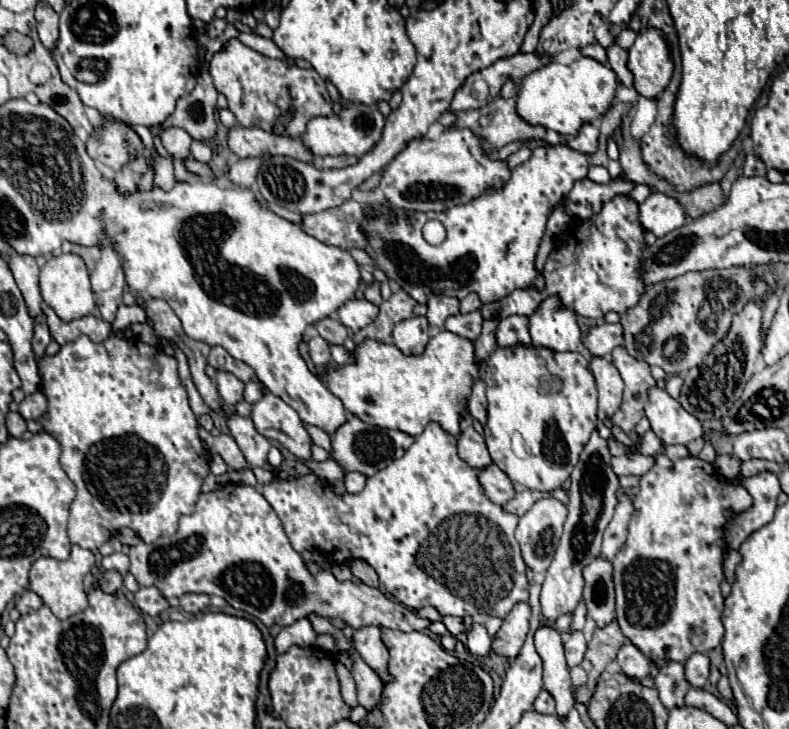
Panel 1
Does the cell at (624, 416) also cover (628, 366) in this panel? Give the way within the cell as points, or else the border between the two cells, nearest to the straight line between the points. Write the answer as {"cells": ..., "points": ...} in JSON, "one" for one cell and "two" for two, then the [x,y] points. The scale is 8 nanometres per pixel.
{"cells":"one","points":[[625,416]]}

